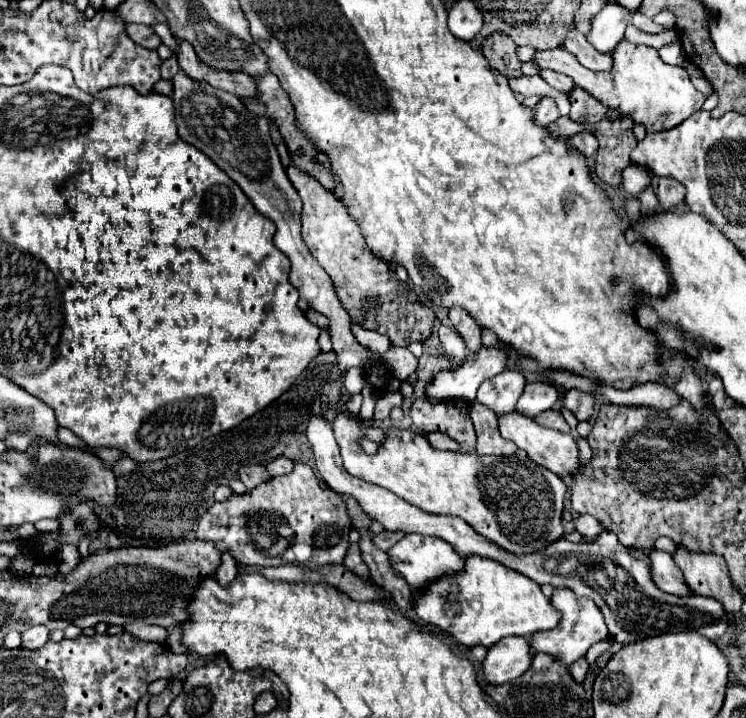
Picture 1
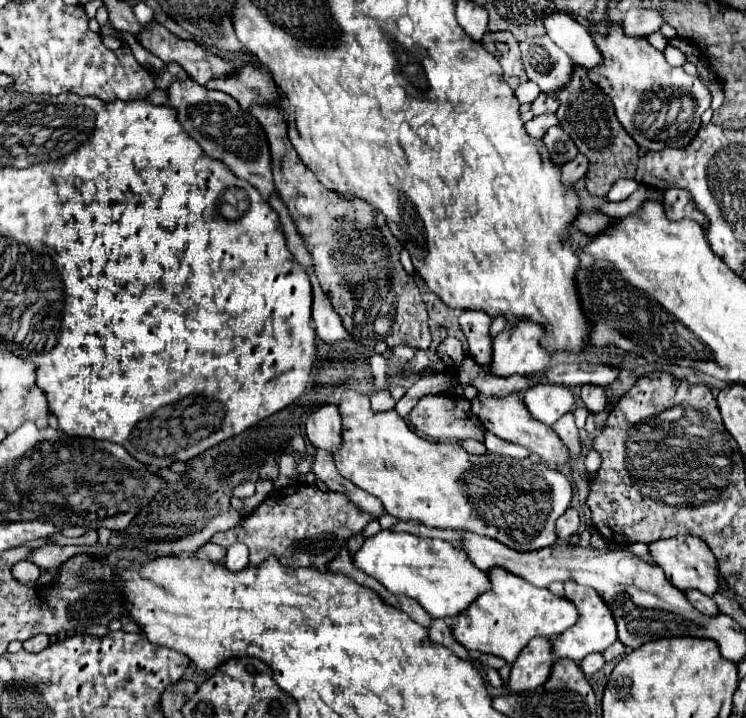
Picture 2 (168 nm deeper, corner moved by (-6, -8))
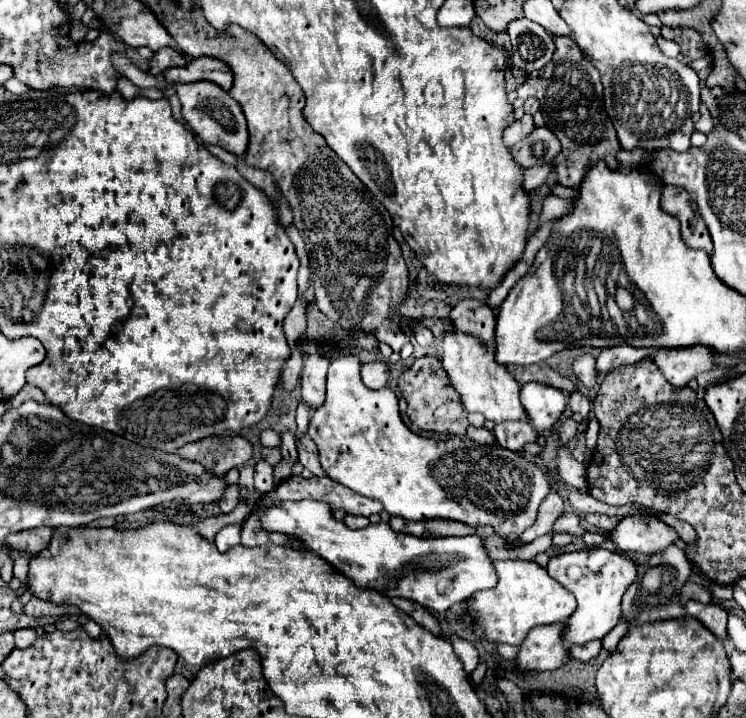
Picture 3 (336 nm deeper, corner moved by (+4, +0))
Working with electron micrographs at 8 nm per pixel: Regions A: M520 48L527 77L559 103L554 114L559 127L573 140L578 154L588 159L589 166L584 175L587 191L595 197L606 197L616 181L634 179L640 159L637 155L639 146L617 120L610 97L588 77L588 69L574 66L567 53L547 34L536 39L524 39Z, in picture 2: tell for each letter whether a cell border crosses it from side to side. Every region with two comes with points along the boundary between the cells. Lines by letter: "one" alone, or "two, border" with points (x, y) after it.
A: two, border (574, 66), (571, 69), (568, 83), (551, 94)

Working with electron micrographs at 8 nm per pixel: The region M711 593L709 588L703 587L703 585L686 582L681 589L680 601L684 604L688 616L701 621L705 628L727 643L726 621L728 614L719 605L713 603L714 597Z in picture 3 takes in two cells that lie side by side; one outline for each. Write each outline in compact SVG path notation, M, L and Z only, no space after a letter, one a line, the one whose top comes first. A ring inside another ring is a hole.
M686 582L681 589L680 601L682 604L686 603L688 599L696 599L703 604L709 604L714 601L713 594L707 587L698 585L693 582Z
M688 599L684 604L684 609L687 610L688 616L701 621L705 628L727 643L726 621L728 620L728 614L723 608L721 609L719 605L713 602L703 604L696 599Z

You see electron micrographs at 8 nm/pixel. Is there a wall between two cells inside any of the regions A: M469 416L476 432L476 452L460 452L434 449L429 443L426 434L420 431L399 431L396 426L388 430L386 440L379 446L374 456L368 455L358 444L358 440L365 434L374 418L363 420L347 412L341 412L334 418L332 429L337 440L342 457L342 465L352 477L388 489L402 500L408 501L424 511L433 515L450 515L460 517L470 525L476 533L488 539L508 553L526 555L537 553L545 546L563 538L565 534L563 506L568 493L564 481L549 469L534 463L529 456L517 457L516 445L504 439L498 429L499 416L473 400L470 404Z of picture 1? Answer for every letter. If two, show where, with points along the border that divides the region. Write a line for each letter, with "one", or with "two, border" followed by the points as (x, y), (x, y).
A: two, border (476, 453), (496, 456), (514, 454)

